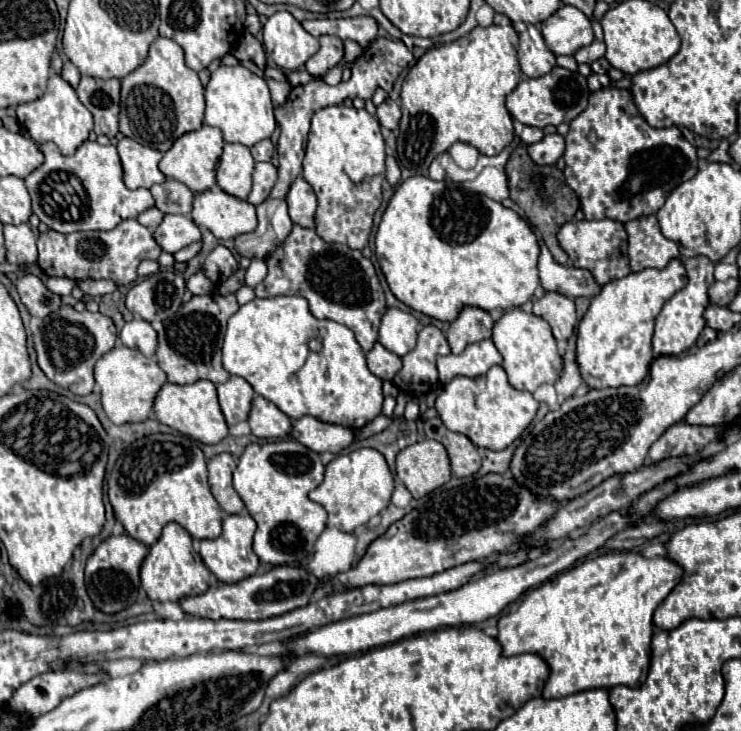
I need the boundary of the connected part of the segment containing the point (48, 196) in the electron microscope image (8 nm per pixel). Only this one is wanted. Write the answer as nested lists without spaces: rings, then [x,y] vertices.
[[[85,141],[73,155],[65,157],[59,153],[55,143],[41,143],[41,153],[45,155],[45,161],[41,167],[37,167],[31,175],[25,177],[25,185],[31,195],[31,207],[33,213],[45,223],[49,229],[59,233],[75,233],[75,231],[89,231],[89,229],[115,229],[121,221],[133,219],[141,215],[145,209],[153,207],[153,195],[149,189],[127,189],[123,183],[123,169],[117,155],[117,149],[113,145],[99,145],[97,141]]]

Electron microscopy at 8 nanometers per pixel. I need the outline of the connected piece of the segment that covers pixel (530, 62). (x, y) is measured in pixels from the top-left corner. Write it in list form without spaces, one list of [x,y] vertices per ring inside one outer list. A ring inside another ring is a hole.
[[[533,25],[519,35],[519,65],[527,77],[541,77],[555,67],[555,55]]]

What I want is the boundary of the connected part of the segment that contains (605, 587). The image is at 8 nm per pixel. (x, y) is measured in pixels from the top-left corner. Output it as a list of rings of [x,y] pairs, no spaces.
[[[611,551],[611,553],[603,553],[599,557],[593,559],[585,559],[581,563],[577,563],[573,569],[567,569],[563,573],[559,573],[557,577],[545,581],[543,585],[527,591],[527,595],[523,597],[521,605],[517,611],[507,613],[499,619],[499,635],[497,641],[503,647],[503,655],[521,655],[521,653],[539,653],[551,667],[551,675],[549,681],[545,683],[545,691],[543,697],[551,699],[551,697],[565,697],[565,695],[573,695],[577,691],[585,691],[585,689],[595,689],[595,687],[603,687],[603,689],[611,689],[615,685],[629,685],[629,687],[637,687],[641,685],[641,681],[645,681],[645,673],[649,673],[649,645],[653,639],[653,613],[655,609],[665,601],[665,597],[673,591],[675,585],[679,585],[683,577],[683,569],[681,565],[677,565],[671,557],[645,557],[641,551]]]

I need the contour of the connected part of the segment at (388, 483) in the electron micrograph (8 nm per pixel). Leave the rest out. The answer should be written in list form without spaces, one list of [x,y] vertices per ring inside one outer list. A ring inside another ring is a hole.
[[[357,449],[349,455],[337,455],[325,469],[323,483],[309,493],[309,499],[323,505],[329,519],[327,527],[335,527],[345,533],[353,533],[365,525],[371,517],[379,515],[391,501],[393,475],[385,463],[385,457],[375,449]]]

